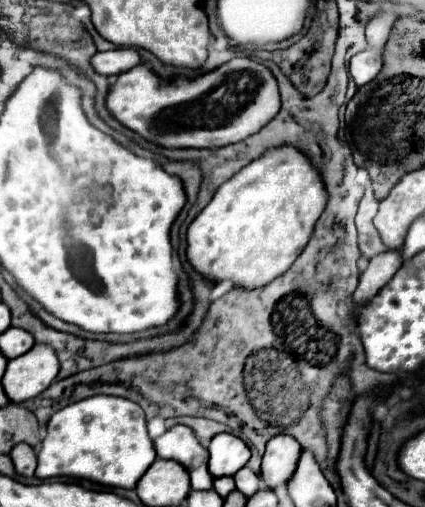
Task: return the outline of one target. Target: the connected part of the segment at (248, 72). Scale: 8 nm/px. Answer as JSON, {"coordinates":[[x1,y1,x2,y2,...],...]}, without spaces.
{"coordinates":[[133,48,97,52,91,60,99,74,119,74,107,96,111,114,155,144,167,148,219,148,235,144,259,132,281,110,281,94,273,72,251,58,231,58,197,78,179,76,175,80,161,80,139,62,141,58]]}

